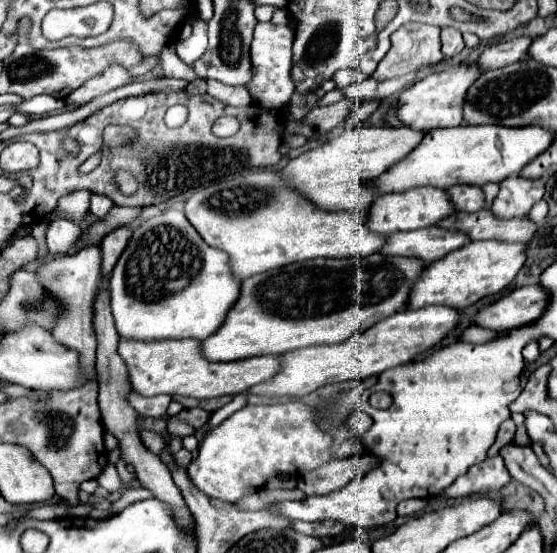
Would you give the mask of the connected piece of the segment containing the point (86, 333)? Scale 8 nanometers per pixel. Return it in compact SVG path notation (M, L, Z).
M86 247L86 249L80 249L76 255L52 257L36 271L44 289L48 289L56 299L64 303L64 313L58 317L52 335L58 343L68 345L68 349L76 349L80 353L80 363L84 365L82 369L94 369L94 363L96 363L96 337L94 337L94 327L92 327L92 307L94 307L94 299L102 281L100 261L102 261L100 247Z

